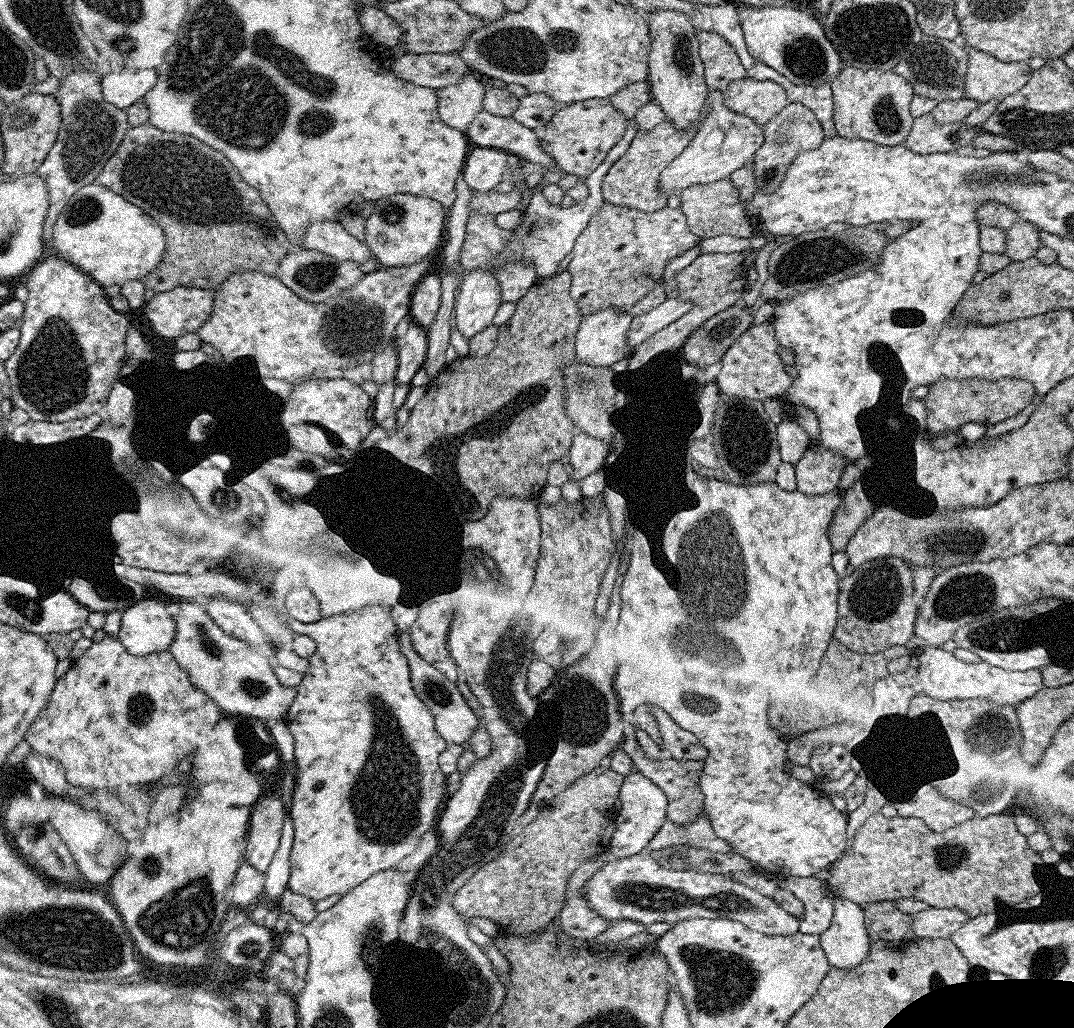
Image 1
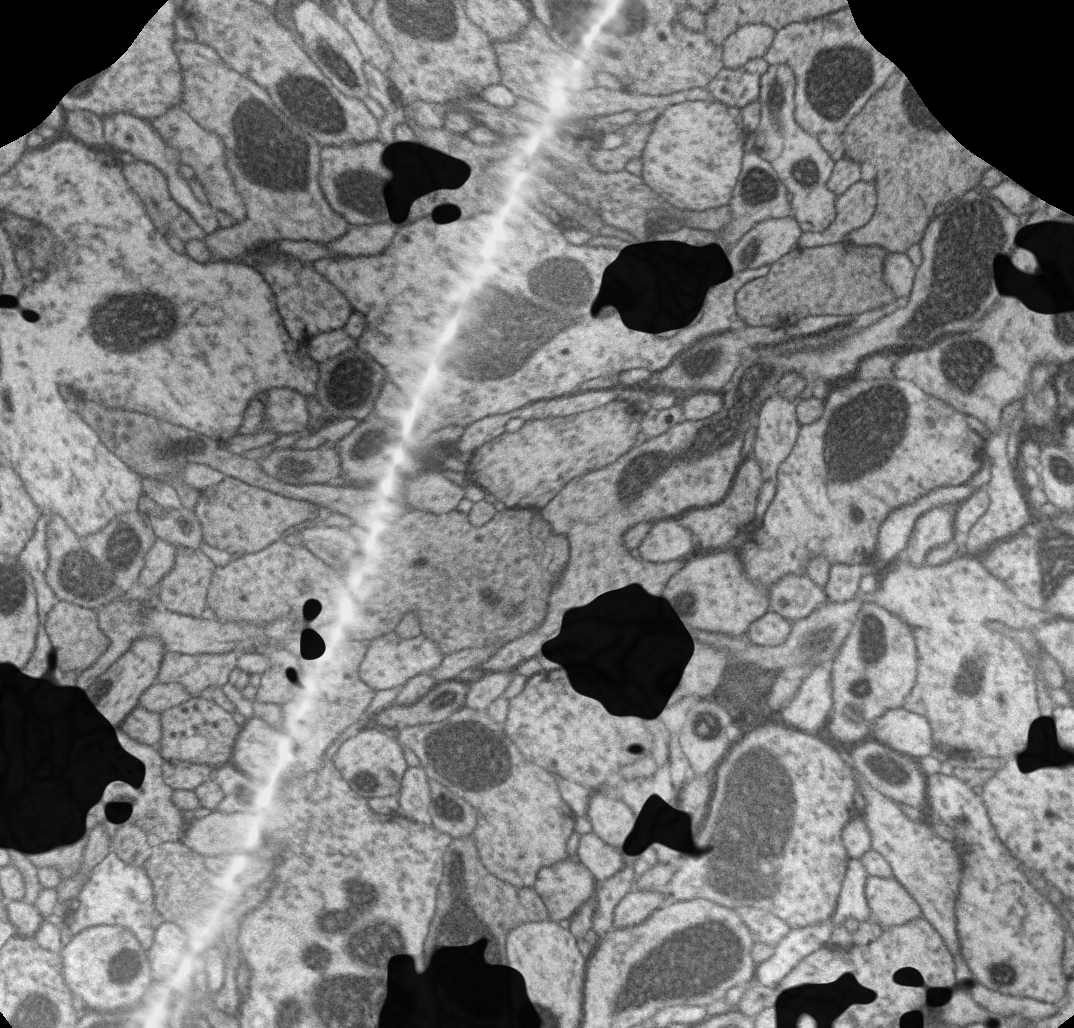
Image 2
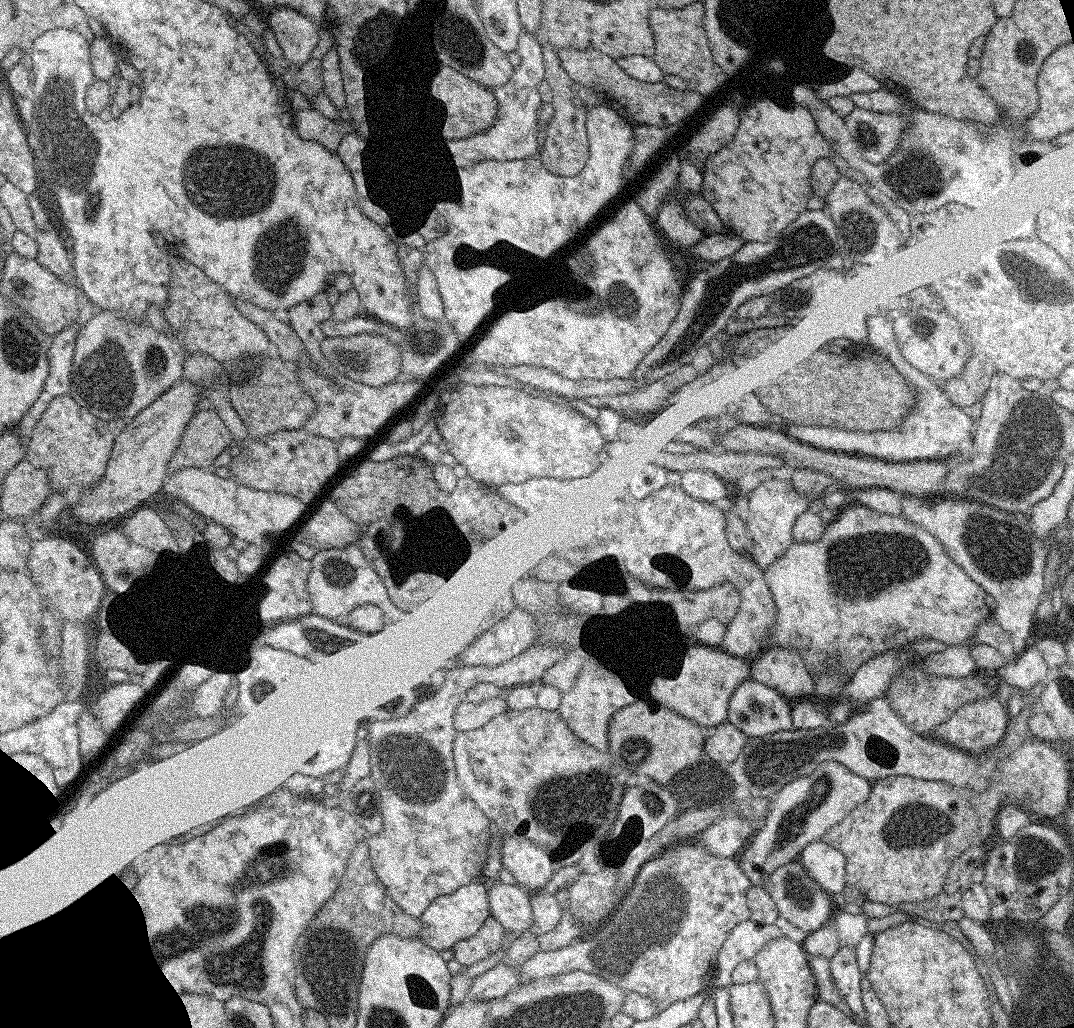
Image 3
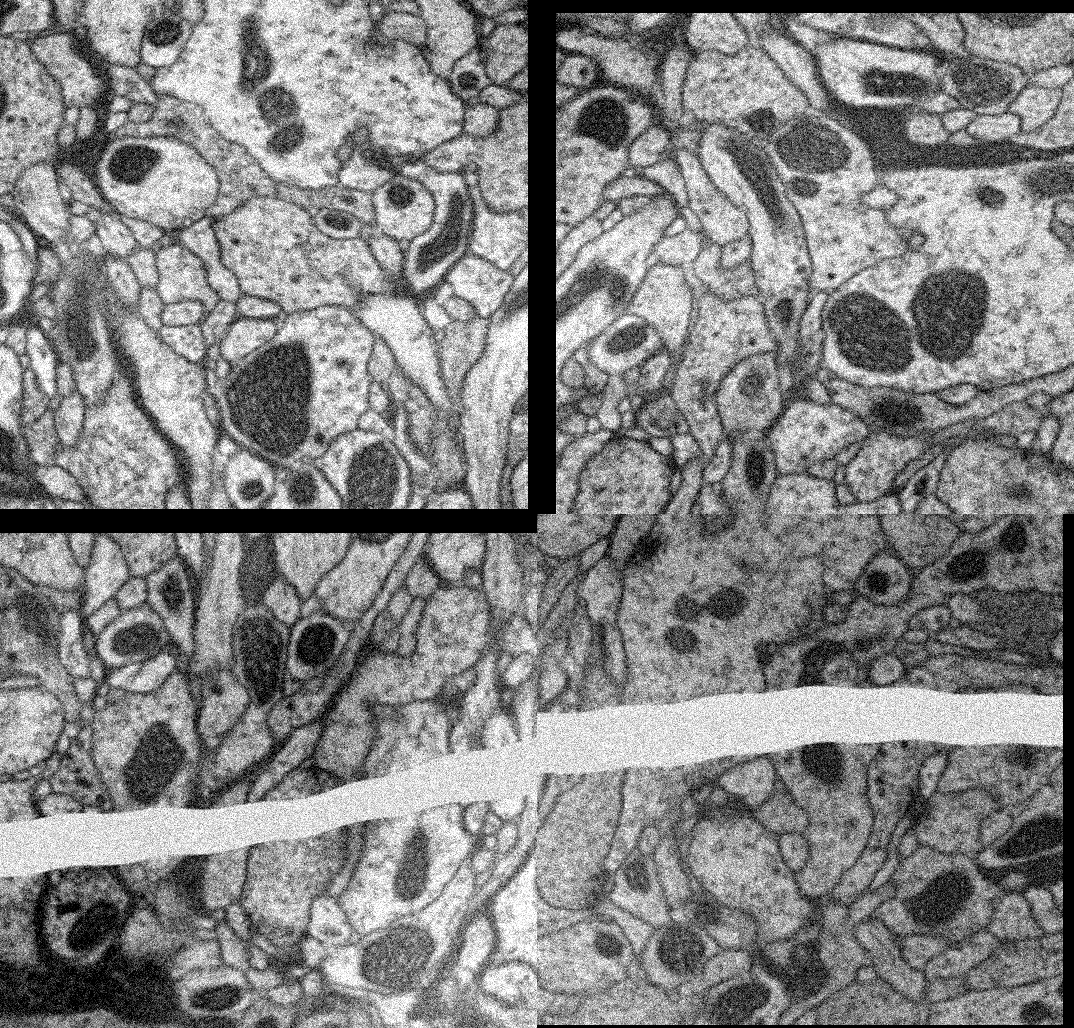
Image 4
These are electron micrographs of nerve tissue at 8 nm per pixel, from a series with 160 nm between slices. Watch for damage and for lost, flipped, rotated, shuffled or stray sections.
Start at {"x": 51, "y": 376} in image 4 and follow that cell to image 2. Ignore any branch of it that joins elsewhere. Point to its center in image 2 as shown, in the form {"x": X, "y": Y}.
{"x": 797, "y": 943}

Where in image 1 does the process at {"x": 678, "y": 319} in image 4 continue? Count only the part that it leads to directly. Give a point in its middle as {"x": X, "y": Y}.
{"x": 620, "y": 255}

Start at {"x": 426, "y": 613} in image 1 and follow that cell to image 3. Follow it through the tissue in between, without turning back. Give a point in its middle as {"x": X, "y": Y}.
{"x": 684, "y": 607}

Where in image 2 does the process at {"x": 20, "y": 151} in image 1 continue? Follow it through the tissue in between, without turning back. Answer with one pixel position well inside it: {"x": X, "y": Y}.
{"x": 354, "y": 872}

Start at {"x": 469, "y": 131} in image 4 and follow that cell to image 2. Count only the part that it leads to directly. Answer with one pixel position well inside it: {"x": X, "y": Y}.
{"x": 259, "y": 748}

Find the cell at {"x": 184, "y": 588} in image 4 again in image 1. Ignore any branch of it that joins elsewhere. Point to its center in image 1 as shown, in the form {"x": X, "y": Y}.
{"x": 232, "y": 670}

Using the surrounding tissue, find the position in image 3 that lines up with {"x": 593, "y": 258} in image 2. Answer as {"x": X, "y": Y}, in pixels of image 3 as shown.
{"x": 620, "y": 249}

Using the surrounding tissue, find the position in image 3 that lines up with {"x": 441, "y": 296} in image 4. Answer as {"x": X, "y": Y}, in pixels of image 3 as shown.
{"x": 366, "y": 618}

